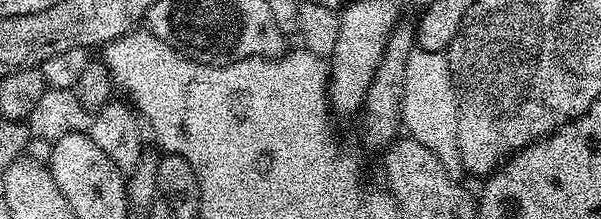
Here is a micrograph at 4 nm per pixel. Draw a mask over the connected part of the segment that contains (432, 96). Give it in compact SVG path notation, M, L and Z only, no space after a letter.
M418 51L409 59L401 111L404 127L410 137L424 141L432 148L453 174L462 171L461 160L457 158L457 122L461 120L457 102L457 87L453 85L449 57L445 52Z

